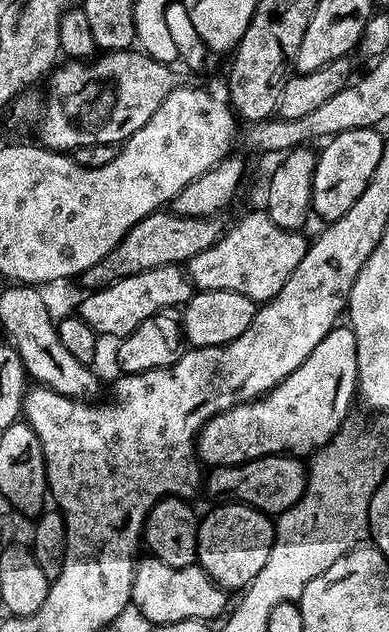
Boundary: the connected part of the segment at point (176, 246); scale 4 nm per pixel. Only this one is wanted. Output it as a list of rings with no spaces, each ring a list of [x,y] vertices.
[[[167,210],[151,212],[141,222],[137,222],[127,231],[127,237],[101,262],[89,266],[81,277],[81,283],[87,290],[98,290],[107,287],[108,284],[116,284],[121,278],[141,274],[145,270],[153,270],[157,266],[169,266],[171,264],[182,265],[209,246],[222,236],[225,226],[218,217],[205,219],[191,219],[178,216]]]

